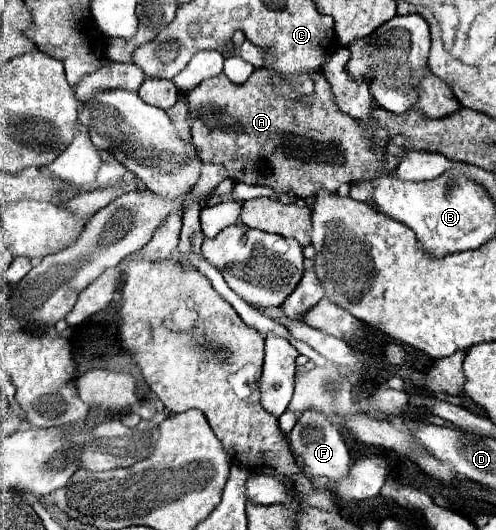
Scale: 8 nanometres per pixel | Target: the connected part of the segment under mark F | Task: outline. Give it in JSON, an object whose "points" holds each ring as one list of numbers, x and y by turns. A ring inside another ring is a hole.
{"points":[[317,408,305,410,297,418,297,424,293,426,291,436,289,436,289,444,291,444,293,454,303,460,305,472,309,472,313,476,327,476,331,482,335,482,341,476,345,476,349,470,351,460,349,460,349,450,347,450,343,436,339,434,337,428,333,428,333,424,327,420,327,416,323,412,319,412]]}

